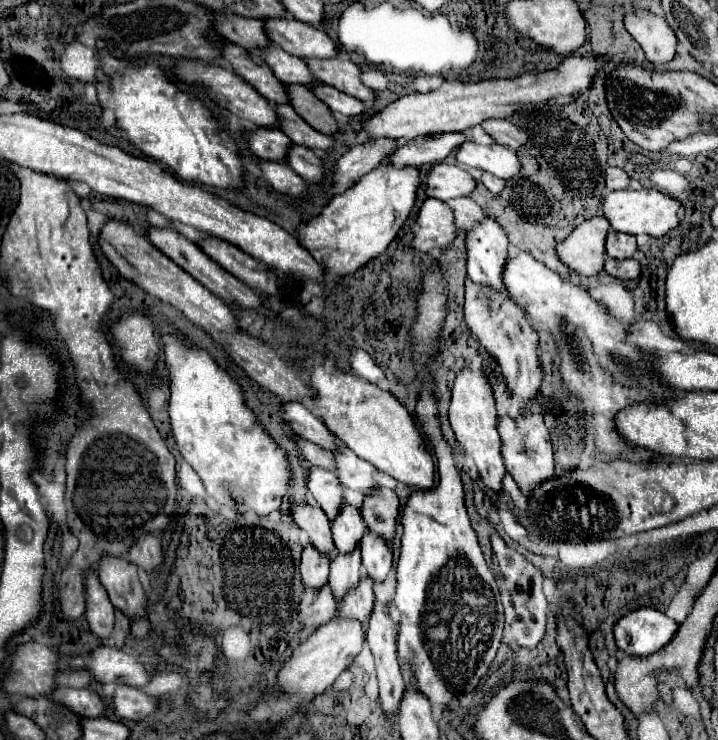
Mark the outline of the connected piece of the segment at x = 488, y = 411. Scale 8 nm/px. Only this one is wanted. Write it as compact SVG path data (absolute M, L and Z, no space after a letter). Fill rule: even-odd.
M466 368L462 370L454 380L452 390L452 402L450 402L450 424L456 434L456 440L462 444L464 452L472 456L476 462L476 468L480 472L482 482L494 490L502 490L502 480L506 476L506 464L502 458L502 442L498 436L498 422L496 422L496 406L492 398L492 390L486 384L484 372L480 368Z

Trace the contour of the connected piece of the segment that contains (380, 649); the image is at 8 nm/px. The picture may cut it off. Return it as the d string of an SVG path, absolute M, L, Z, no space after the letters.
M376 602L372 618L368 622L366 642L368 642L370 650L372 650L374 664L376 664L376 678L378 678L378 684L380 684L380 706L382 706L386 718L394 718L398 714L398 706L400 706L400 700L404 696L406 682L402 678L400 662L398 662L398 654L396 654L396 628L394 628L394 622L392 622L390 614L384 612L384 606L388 606L388 604Z

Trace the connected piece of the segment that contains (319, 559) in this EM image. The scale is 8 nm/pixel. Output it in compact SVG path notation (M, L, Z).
M308 546L302 552L302 562L300 562L300 574L302 574L302 586L320 590L328 582L328 568L330 568L330 558L316 552L316 548Z

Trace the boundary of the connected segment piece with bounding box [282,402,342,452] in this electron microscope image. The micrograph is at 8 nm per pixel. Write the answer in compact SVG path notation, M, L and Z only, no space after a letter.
M284 402L282 412L284 412L284 420L290 422L292 430L298 432L302 438L306 438L330 452L338 452L342 448L342 442L326 428L324 420L314 416L304 404Z

